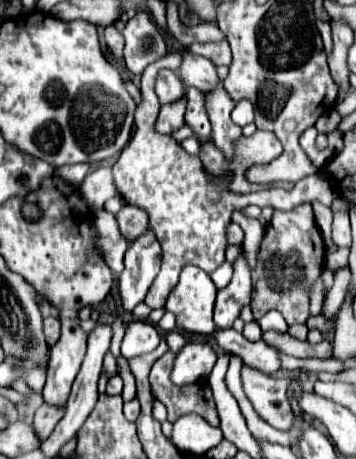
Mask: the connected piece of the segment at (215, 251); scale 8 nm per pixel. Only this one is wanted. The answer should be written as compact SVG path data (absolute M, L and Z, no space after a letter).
M181 51L167 53L159 61L151 63L141 77L141 103L135 109L135 133L127 147L121 151L119 159L113 165L113 183L117 197L125 205L135 205L149 215L149 229L155 233L157 241L163 247L163 267L151 285L145 303L151 309L163 309L169 297L169 289L177 285L179 273L185 265L195 265L205 273L213 273L225 263L227 249L227 227L231 223L231 213L235 209L247 207L249 203L263 203L263 207L273 205L275 209L293 209L301 203L319 201L331 205L337 197L331 181L325 173L305 177L295 183L291 191L285 189L263 189L257 193L229 193L221 183L211 179L205 173L199 157L191 157L171 135L155 133L155 119L159 115L159 99L155 95L155 79L161 69L177 71L181 65Z

